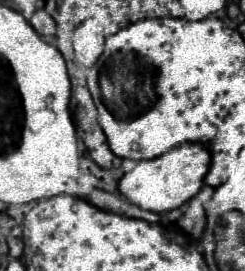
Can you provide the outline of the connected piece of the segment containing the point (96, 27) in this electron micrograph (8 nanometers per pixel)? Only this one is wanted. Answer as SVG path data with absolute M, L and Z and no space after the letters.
M88 18L82 24L78 24L72 32L76 60L84 66L92 66L104 52L104 40L106 36L102 32L102 26L96 20Z

